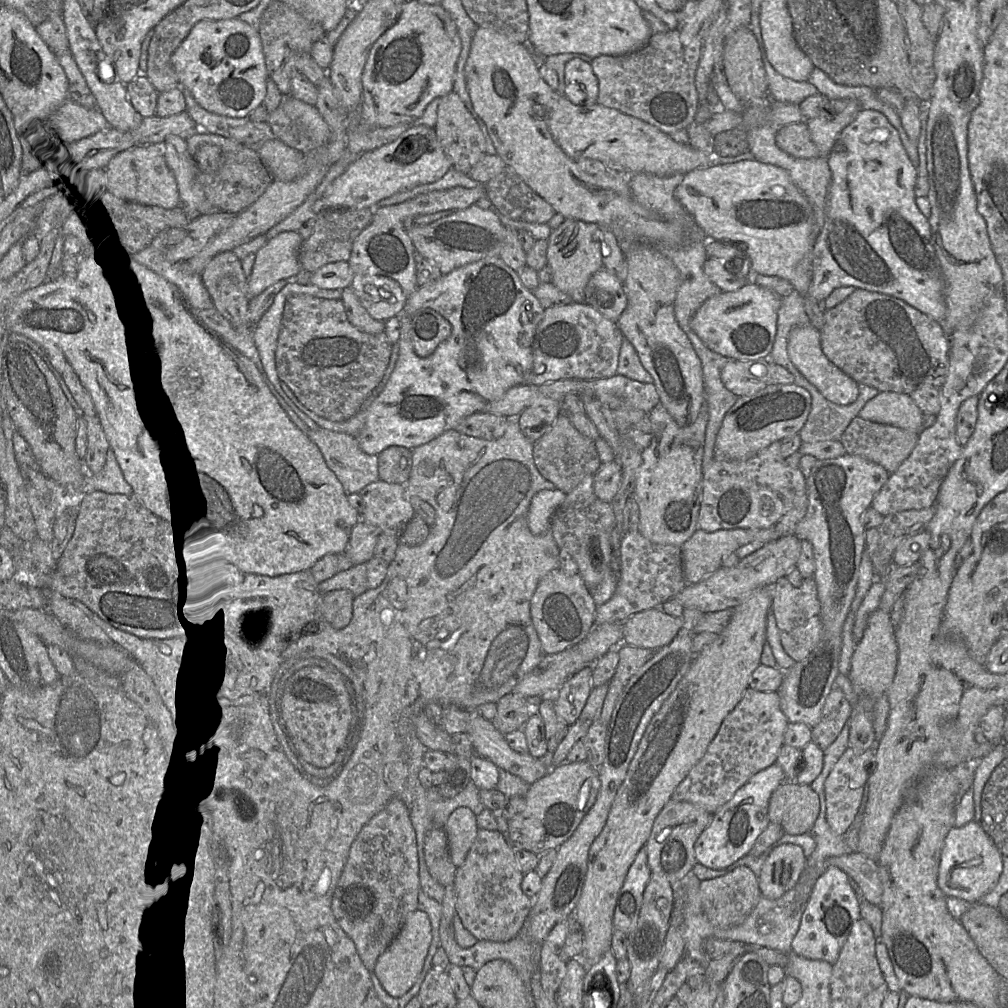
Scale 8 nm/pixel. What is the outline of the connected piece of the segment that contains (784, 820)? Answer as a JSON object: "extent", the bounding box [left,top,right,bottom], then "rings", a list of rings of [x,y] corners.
{"extent":[769,781,820,834],"rings":[[[785,781],[769,800],[769,820],[779,824],[785,834],[811,833],[820,812],[818,794],[810,785]]]}

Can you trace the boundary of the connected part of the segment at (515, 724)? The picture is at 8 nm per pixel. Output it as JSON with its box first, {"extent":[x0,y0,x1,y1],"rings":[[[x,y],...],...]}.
{"extent":[492,693,533,734],"rings":[[[515,693],[506,694],[497,702],[497,712],[492,720],[502,734],[522,729],[533,710],[524,697]]]}

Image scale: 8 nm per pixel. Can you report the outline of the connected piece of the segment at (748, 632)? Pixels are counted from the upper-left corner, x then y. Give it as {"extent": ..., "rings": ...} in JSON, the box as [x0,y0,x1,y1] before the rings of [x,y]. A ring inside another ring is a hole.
{"extent":[574,586,772,965],"rings":[[[764,586],[754,590],[735,607],[728,625],[712,643],[694,656],[689,670],[648,724],[616,793],[605,826],[589,849],[585,882],[574,910],[574,918],[583,930],[583,947],[579,959],[585,965],[596,963],[605,952],[611,950],[617,896],[631,864],[646,844],[656,817],[671,799],[676,787],[703,757],[723,720],[742,699],[749,687],[752,673],[761,664],[763,646],[767,641],[767,616],[771,606],[772,586]]]}

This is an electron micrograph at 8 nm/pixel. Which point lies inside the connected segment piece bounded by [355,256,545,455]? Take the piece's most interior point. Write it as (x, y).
(493, 316)

